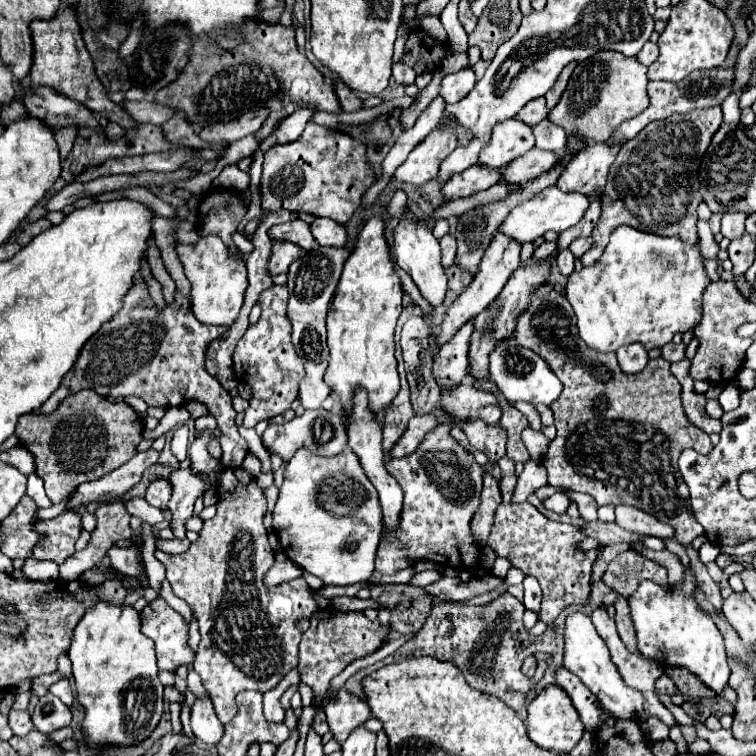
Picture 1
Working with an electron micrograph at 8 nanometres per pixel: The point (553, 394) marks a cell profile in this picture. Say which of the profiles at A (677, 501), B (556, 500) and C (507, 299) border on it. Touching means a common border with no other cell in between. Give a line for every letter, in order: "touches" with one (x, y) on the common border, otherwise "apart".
A: touches (547, 363)
B: apart
C: touches (488, 362)

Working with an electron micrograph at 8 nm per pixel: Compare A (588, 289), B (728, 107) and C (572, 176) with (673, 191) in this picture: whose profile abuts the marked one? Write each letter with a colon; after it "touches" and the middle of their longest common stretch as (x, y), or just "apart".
A: touches (646, 232)
B: touches (722, 113)
C: touches (609, 169)

